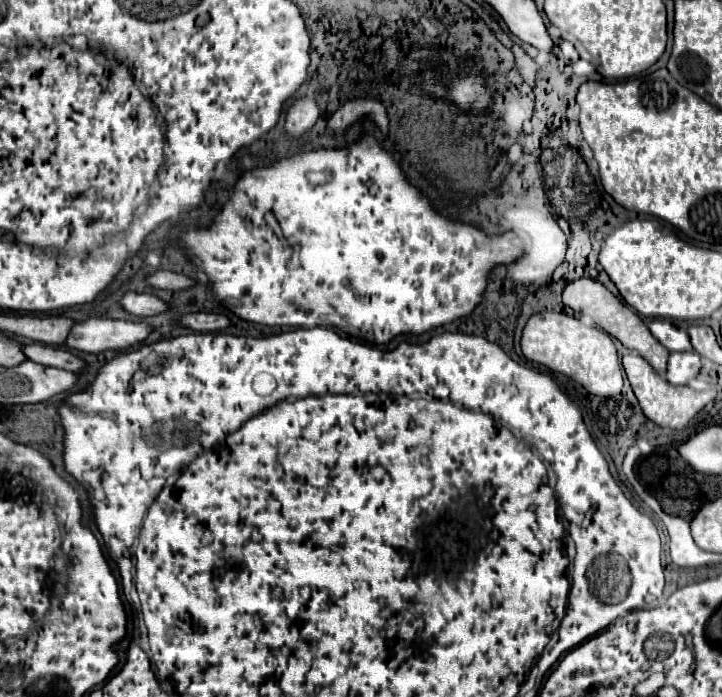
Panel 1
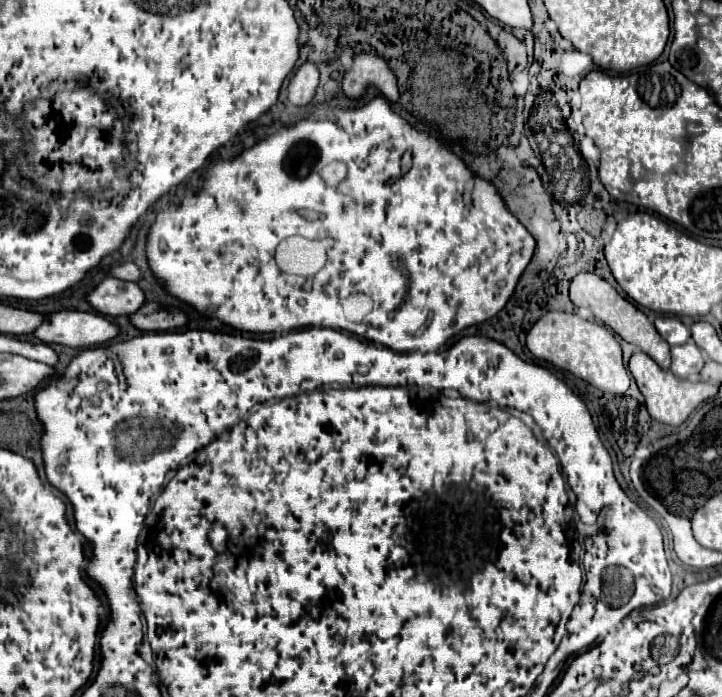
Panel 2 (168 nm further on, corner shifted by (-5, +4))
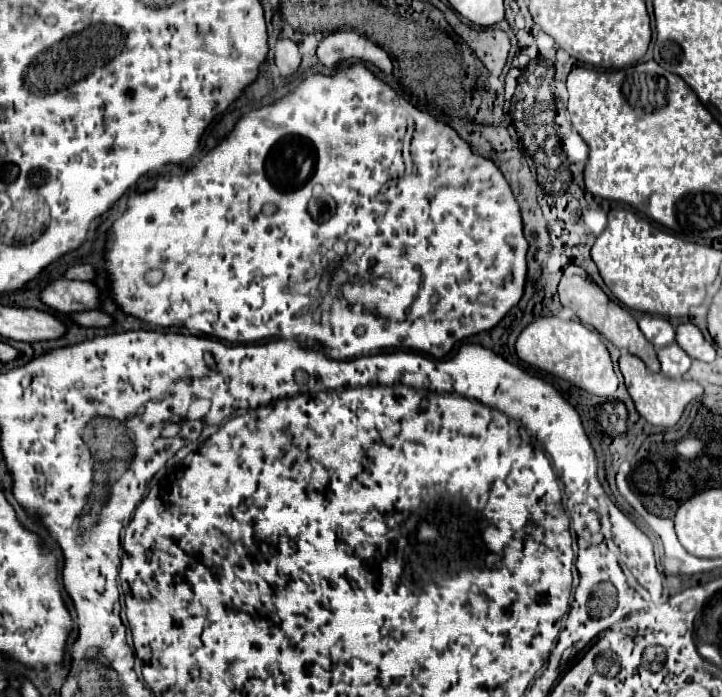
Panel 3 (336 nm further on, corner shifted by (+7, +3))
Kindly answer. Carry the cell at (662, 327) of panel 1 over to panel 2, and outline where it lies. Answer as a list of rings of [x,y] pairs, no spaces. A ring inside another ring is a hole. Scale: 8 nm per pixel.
[[[660,316],[660,318],[656,318],[654,326],[670,346],[684,344],[690,340],[690,330],[674,316]]]

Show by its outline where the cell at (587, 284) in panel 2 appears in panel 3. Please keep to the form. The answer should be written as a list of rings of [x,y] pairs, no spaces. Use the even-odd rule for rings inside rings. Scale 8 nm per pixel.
[[[570,267],[570,269],[564,269],[564,275],[560,279],[560,285],[558,285],[558,295],[560,295],[560,303],[564,307],[570,307],[582,323],[594,327],[600,335],[604,335],[610,343],[614,343],[616,347],[624,347],[628,349],[632,355],[640,357],[646,367],[652,371],[652,373],[660,373],[660,363],[658,363],[658,357],[656,357],[656,349],[648,343],[648,339],[642,335],[642,331],[638,329],[638,323],[636,319],[624,309],[620,307],[618,303],[610,301],[606,297],[606,293],[592,281],[592,277],[580,269],[580,267]]]

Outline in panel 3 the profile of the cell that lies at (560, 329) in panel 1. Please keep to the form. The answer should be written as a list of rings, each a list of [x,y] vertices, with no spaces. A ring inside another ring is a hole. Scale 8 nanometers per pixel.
[[[540,317],[532,321],[516,341],[516,355],[526,365],[566,379],[592,395],[610,397],[618,387],[618,377],[612,369],[606,345],[592,329],[584,327],[580,321],[564,321],[558,317]]]

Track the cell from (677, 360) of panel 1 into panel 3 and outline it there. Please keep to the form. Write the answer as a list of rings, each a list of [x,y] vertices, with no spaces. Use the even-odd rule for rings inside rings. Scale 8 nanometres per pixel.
[[[672,343],[664,349],[658,349],[658,359],[662,365],[662,373],[666,377],[674,377],[674,379],[680,379],[690,369],[690,363],[692,363],[688,353],[684,353],[676,343]]]

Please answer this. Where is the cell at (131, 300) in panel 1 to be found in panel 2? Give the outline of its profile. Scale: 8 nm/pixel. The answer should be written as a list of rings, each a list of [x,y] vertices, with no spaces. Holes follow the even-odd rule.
[[[104,278],[86,294],[86,302],[104,316],[132,314],[144,304],[144,292],[136,282]]]

